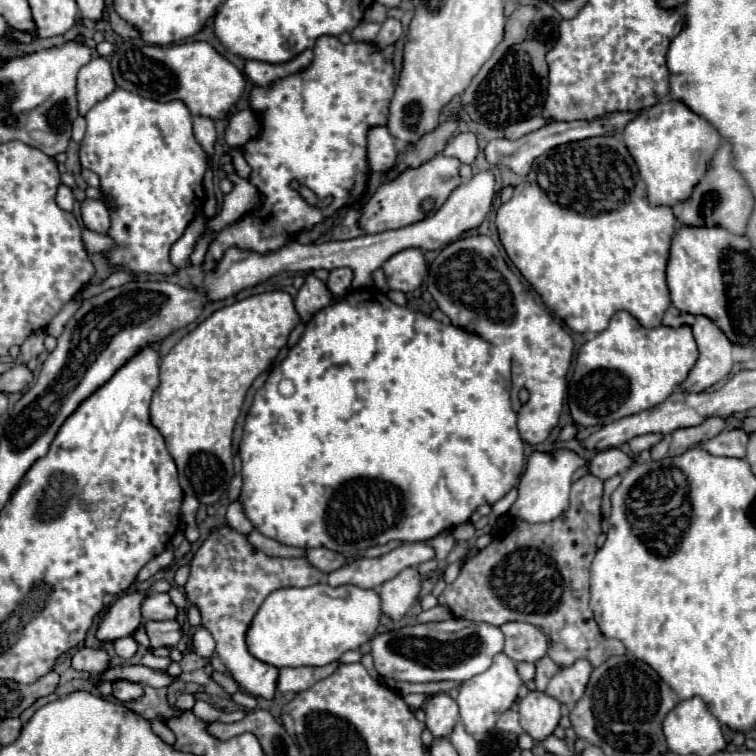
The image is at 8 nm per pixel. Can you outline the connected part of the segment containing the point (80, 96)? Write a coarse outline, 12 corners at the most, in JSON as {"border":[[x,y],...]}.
{"border":[[107,59],[77,75],[79,115],[115,89]]}

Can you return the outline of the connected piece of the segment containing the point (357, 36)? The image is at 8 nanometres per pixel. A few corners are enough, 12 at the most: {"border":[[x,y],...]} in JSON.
{"border":[[361,21],[353,31],[353,41],[373,41],[381,25]]}

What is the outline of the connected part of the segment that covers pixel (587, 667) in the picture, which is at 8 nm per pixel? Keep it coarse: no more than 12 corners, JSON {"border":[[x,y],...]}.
{"border":[[587,659],[561,667],[545,693],[573,707],[593,667]]}

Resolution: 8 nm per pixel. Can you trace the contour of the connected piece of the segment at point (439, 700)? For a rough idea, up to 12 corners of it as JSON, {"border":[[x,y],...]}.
{"border":[[445,691],[427,699],[425,725],[447,737],[459,719],[457,701]]}

